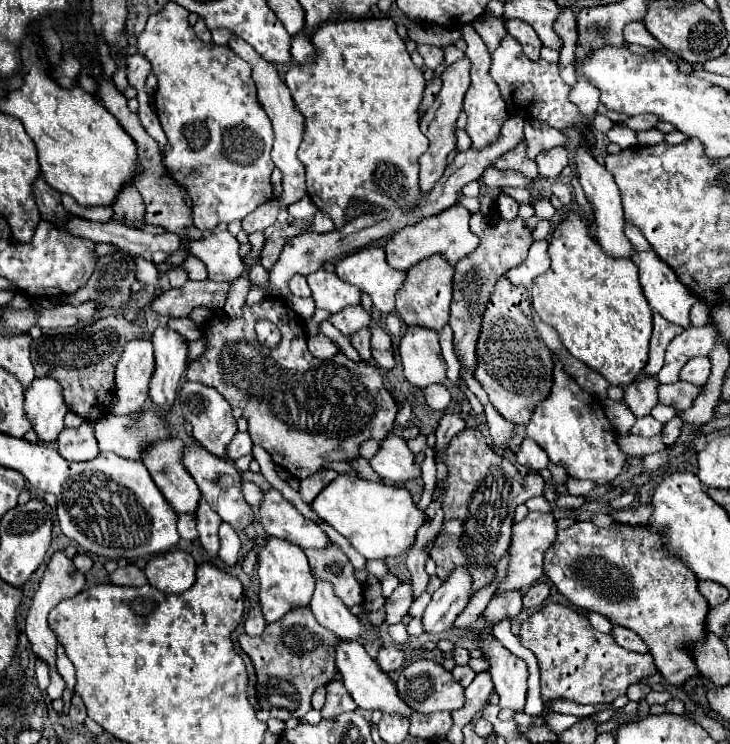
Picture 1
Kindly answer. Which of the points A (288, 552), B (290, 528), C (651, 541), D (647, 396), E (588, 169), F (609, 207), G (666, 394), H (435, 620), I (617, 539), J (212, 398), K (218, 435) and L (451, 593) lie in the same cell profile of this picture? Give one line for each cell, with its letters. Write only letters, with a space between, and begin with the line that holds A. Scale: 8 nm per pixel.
A
B
C I
D
E F
G
H L
J K

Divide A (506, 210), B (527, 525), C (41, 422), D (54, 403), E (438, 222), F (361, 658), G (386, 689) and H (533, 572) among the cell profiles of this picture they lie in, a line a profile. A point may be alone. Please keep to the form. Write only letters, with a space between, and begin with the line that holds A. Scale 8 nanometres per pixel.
A
B H
C D
E
F G

